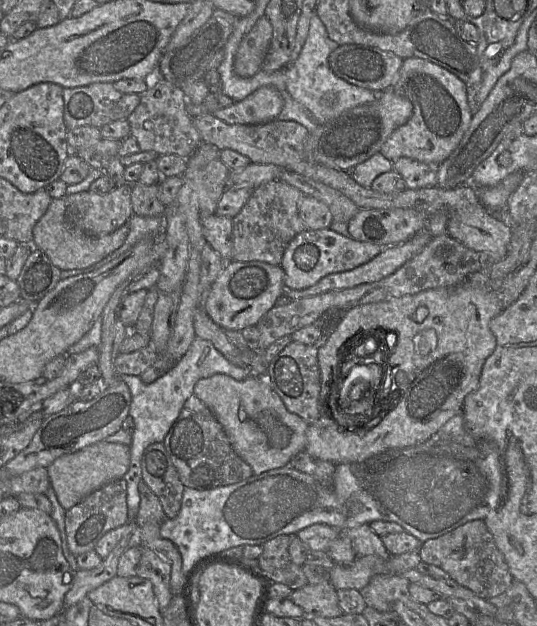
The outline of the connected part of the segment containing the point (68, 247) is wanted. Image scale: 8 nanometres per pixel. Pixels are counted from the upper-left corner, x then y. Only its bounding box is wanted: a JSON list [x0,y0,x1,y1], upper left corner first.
[31,198,129,270]

